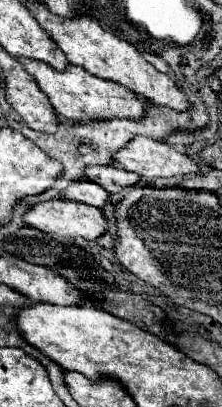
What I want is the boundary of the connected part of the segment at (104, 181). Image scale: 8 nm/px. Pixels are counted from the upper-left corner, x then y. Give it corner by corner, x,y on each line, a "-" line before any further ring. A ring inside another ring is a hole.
88,167
86,177
92,183
98,183
100,187
104,187
108,193
118,193
120,189
136,185
142,181
140,175
118,169
118,167

